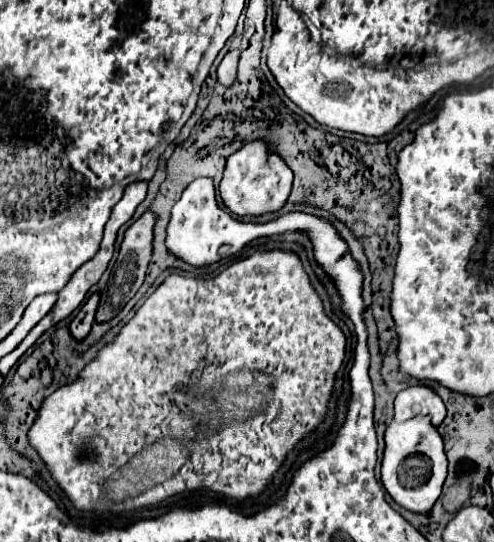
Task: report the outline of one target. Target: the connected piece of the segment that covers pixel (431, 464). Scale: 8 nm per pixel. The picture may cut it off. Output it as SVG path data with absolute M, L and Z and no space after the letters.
M416 416L408 422L392 422L386 428L386 448L382 460L382 484L386 492L410 512L430 512L440 498L442 484L446 480L446 454L444 442L436 426L432 426L428 416Z

